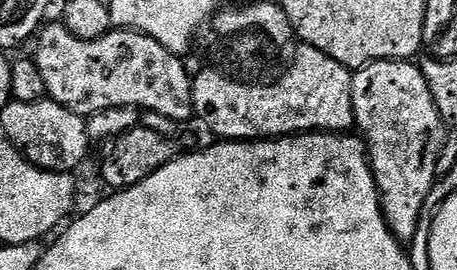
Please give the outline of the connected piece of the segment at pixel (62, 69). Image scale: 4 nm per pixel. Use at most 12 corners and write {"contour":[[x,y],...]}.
{"contour":[[64,23],[35,37],[48,100],[194,120],[191,69],[163,43]]}

